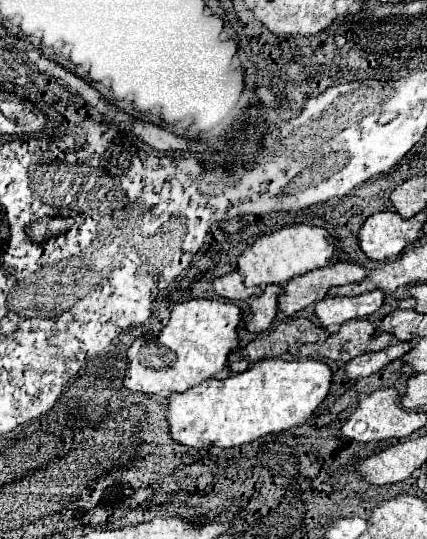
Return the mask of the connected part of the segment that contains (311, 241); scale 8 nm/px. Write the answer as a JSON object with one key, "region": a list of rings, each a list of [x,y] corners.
{"region":[[[291,225],[283,227],[281,231],[267,233],[259,237],[251,249],[247,249],[239,257],[239,273],[243,273],[245,285],[249,287],[265,287],[271,283],[285,285],[291,279],[305,275],[313,269],[325,267],[331,263],[335,247],[327,241],[327,231],[323,227],[311,227],[311,225]]]}

